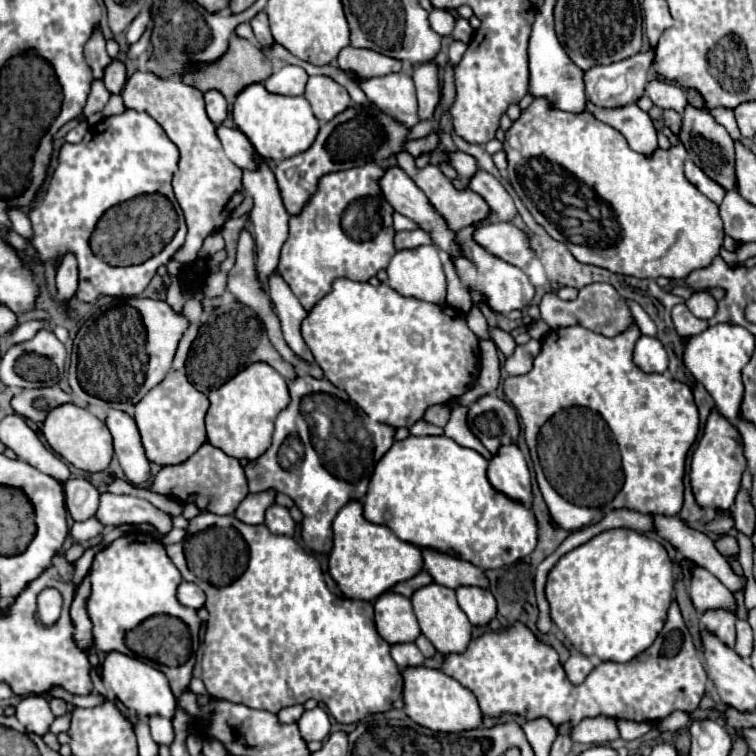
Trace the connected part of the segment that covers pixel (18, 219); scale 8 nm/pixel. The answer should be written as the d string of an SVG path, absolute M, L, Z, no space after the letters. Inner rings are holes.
M9 210L9 218L13 222L13 230L23 236L25 240L31 240L33 238L33 226L31 226L31 220L21 212L21 210Z

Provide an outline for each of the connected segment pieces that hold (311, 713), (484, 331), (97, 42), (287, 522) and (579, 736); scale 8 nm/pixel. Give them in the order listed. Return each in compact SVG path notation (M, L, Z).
M319 706L313 710L305 710L303 716L297 720L297 726L299 726L299 734L305 742L311 742L311 740L323 742L331 734L329 716Z
M473 306L471 312L467 314L467 324L469 324L469 328L477 334L477 338L481 338L481 340L489 340L487 320L485 320L485 316L481 314L481 310L479 310L477 306Z
M97 26L93 30L93 36L85 44L85 60L87 60L89 68L93 70L93 76L103 78L103 70L111 62L111 58L105 52L105 38L103 38L103 32L101 32L101 26Z
M273 504L265 510L265 526L273 534L285 534L285 536L293 536L295 530L295 522L291 520L289 510L279 504Z
M599 714L595 718L583 718L583 722L577 724L577 730L571 732L571 738L575 742L585 744L603 744L619 738L619 728L615 718L607 718L605 714Z

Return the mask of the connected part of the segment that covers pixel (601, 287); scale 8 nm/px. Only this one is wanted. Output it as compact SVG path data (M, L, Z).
M589 284L579 290L579 298L573 302L565 302L557 294L549 292L543 296L539 308L541 308L541 318L553 330L579 324L591 332L613 338L615 334L623 334L623 330L627 330L627 326L633 324L633 316L631 316L631 310L629 310L625 298L621 298L619 292L611 284Z

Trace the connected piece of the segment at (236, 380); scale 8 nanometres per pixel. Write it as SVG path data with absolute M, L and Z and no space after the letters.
M265 362L247 366L221 388L208 389L206 394L211 402L205 416L207 442L237 460L255 460L271 446L273 422L291 400L285 378Z

